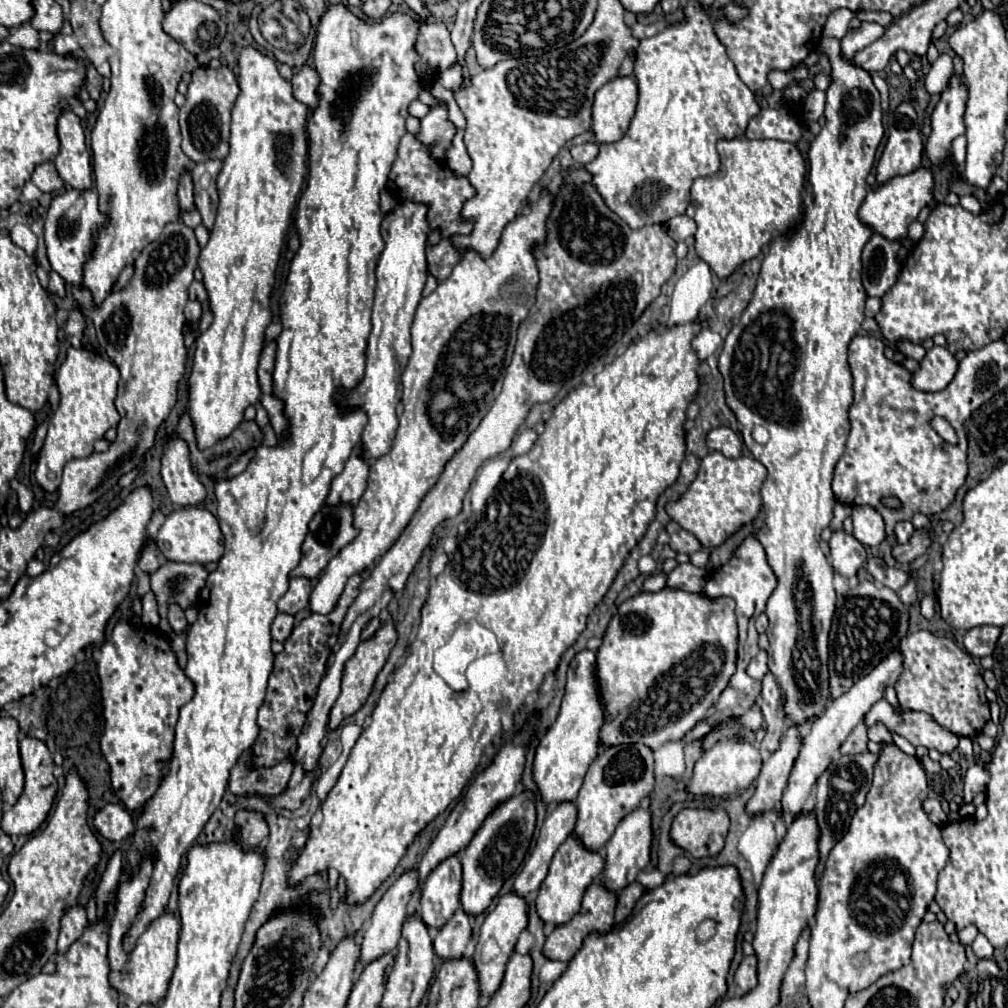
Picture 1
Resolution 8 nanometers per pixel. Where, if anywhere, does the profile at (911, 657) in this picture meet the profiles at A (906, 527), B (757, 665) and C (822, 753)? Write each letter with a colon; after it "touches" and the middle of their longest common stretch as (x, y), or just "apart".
A: apart
B: apart
C: touches (902, 665)

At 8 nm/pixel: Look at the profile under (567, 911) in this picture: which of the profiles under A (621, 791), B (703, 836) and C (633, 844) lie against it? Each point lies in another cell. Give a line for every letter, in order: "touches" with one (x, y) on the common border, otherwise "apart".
A: touches (584, 844)
B: apart
C: touches (604, 864)

